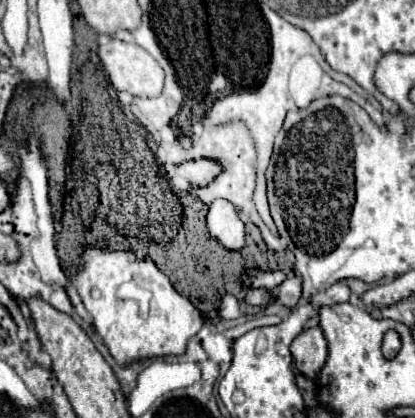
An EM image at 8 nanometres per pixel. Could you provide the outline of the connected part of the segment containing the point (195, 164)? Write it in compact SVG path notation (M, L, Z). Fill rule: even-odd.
M209 159L199 161L187 161L179 167L175 167L175 173L185 177L191 185L207 185L211 179L215 179L221 173L221 165Z

